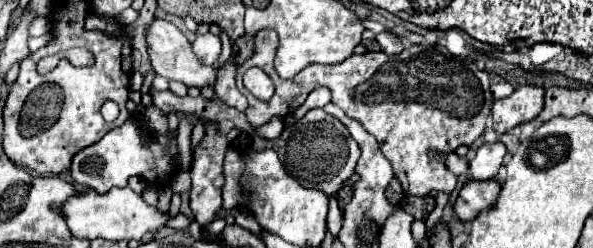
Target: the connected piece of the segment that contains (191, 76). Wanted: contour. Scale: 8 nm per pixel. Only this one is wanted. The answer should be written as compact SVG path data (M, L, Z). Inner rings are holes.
M153 18L151 24L149 24L149 30L147 30L145 40L147 40L149 60L151 60L151 66L153 66L155 74L165 76L167 80L179 80L185 86L203 88L207 84L211 84L211 86L215 84L217 70L211 68L211 66L199 64L199 60L193 56L193 50L191 50L189 40L185 38L185 34L175 24L171 24L167 20L161 20L161 18Z

